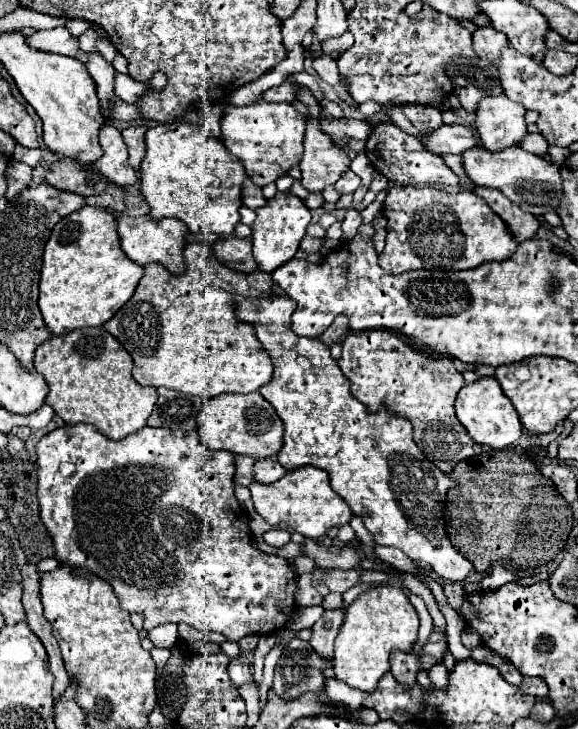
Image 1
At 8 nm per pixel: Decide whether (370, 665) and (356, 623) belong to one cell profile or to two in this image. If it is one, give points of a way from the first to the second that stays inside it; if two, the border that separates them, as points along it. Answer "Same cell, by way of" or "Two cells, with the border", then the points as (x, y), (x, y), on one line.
Same cell, by way of (369, 627)

